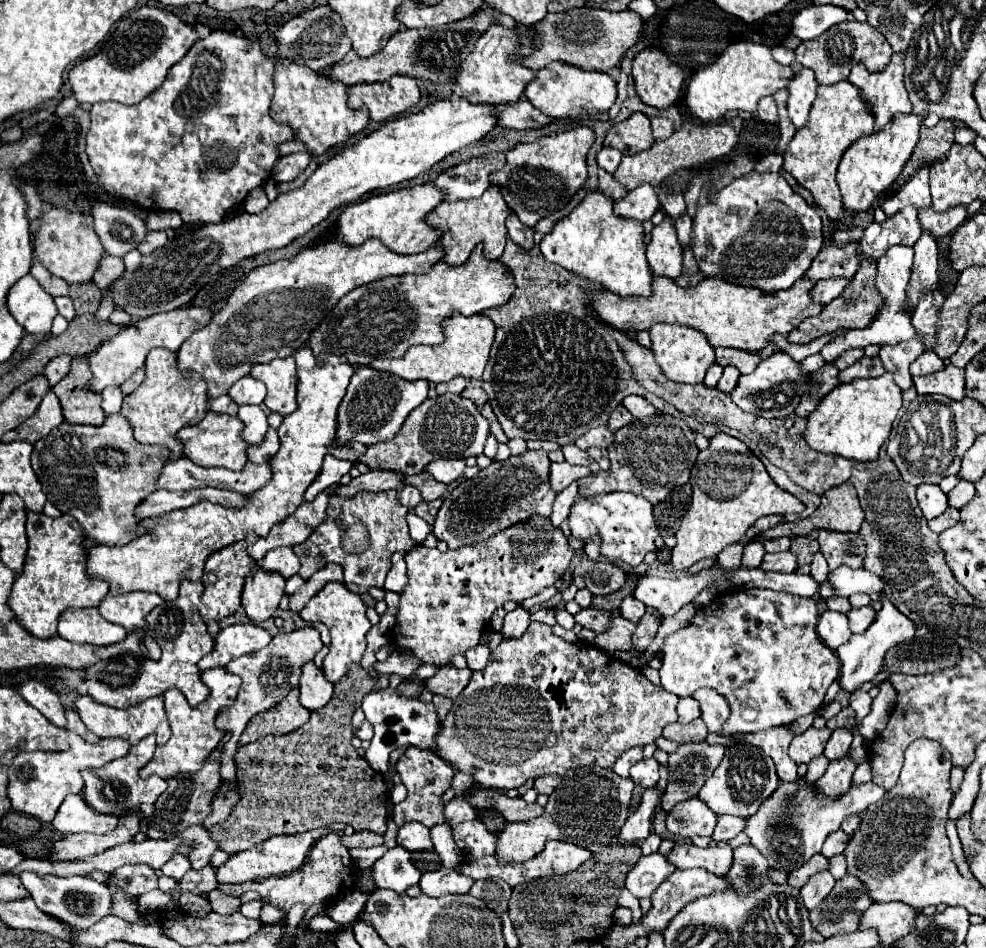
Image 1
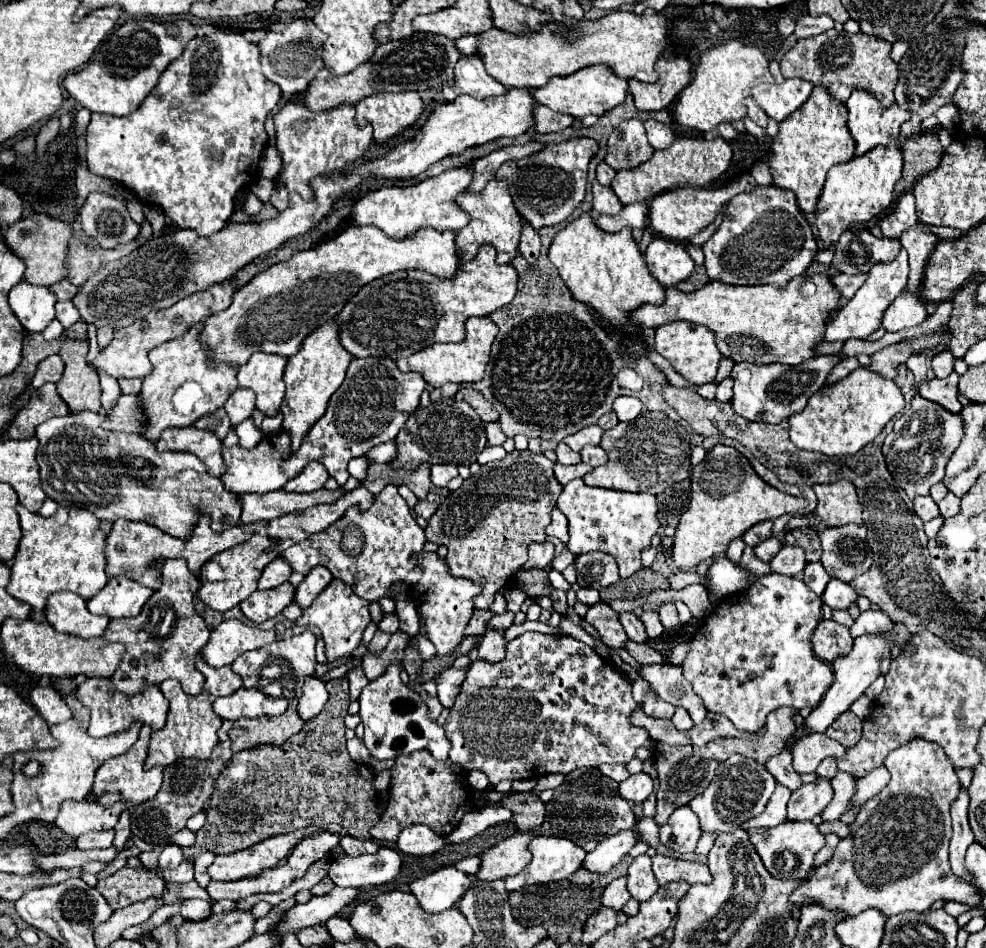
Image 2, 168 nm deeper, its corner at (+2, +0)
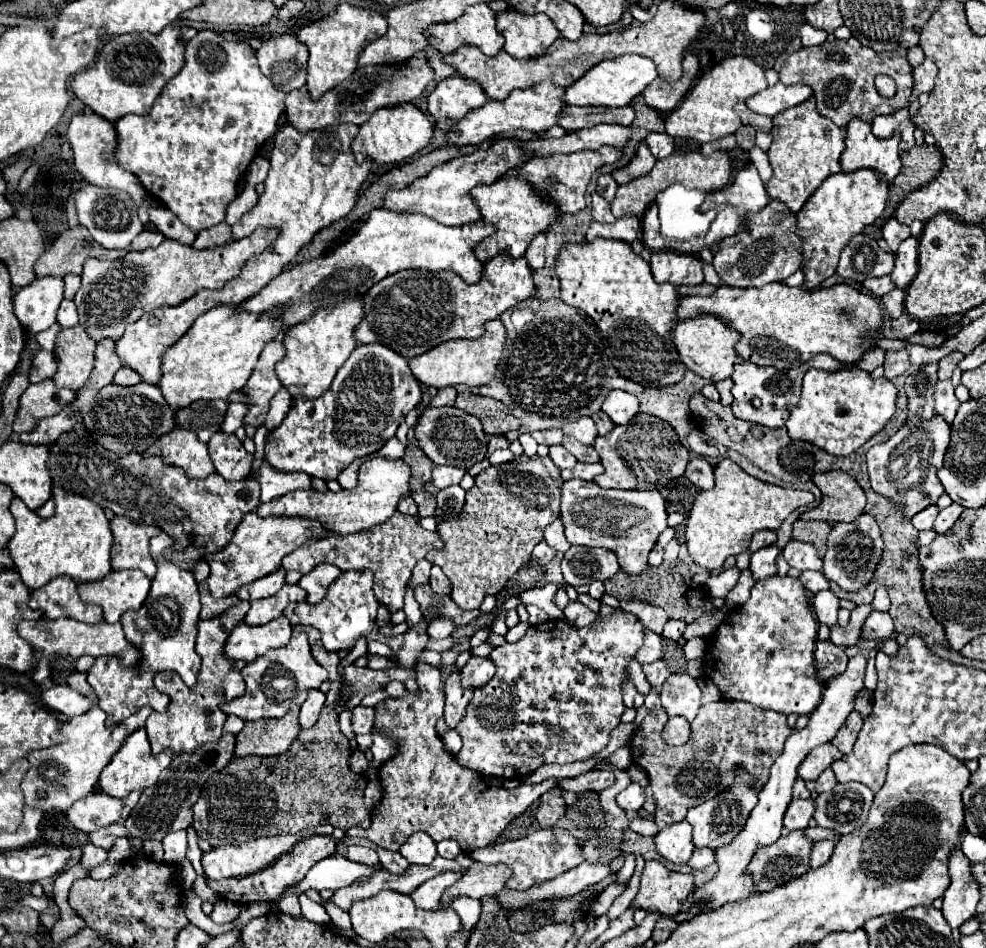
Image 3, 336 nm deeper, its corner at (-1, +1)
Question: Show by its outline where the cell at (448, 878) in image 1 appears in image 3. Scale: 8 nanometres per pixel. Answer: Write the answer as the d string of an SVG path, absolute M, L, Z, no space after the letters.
M447 871L443 875L437 875L429 881L425 881L423 885L419 885L413 893L411 893L411 899L415 901L415 905L419 909L425 909L425 911L431 911L431 909L439 909L441 907L441 895L443 891L457 883L461 877L461 873L453 873L453 871Z

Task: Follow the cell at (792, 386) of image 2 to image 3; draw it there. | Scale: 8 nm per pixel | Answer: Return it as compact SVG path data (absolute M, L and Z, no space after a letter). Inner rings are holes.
M817 355L811 361L803 363L801 367L789 369L789 371L779 371L775 367L761 367L761 365L755 365L751 361L735 365L735 371L731 375L731 379L735 383L733 385L733 405L731 405L733 415L743 419L743 421L757 423L757 425L763 425L763 427L769 427L769 429L781 429L785 425L785 421L789 419L789 413L787 413L785 405L799 403L803 375L811 367L823 369L823 371L837 371L837 369L841 369L845 365L835 361L829 355ZM753 399L757 399L757 403L753 403Z

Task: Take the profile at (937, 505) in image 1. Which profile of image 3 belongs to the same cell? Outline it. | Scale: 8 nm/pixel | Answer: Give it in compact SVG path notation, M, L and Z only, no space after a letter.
M931 505L931 507L923 509L923 511L919 511L919 513L911 519L911 523L915 525L915 529L917 529L917 531L927 531L927 529L933 529L933 521L935 521L937 513L939 513L937 505Z

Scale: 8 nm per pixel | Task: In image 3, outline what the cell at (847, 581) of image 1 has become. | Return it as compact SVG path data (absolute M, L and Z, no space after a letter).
M829 589L827 591L819 591L811 599L811 611L813 611L815 619L819 621L819 625L833 627L837 623L839 599Z

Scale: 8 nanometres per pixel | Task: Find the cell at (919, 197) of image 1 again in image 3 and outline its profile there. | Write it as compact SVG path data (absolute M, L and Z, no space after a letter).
M895 217L889 219L889 221L883 225L883 239L887 241L887 245L889 245L893 251L897 251L897 249L899 249L899 243L905 241L909 235L911 235L911 233L909 233L909 227L903 225L903 223L899 223Z

